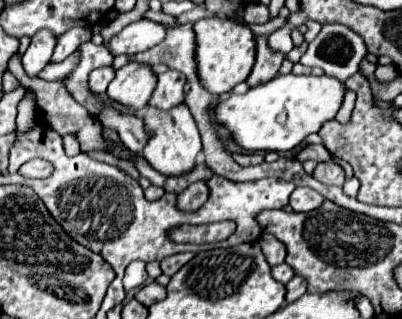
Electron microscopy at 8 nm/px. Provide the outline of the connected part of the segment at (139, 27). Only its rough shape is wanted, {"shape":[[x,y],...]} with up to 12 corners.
{"shape":[[158,22],[128,24],[104,46],[114,54],[134,56],[162,42]]}

